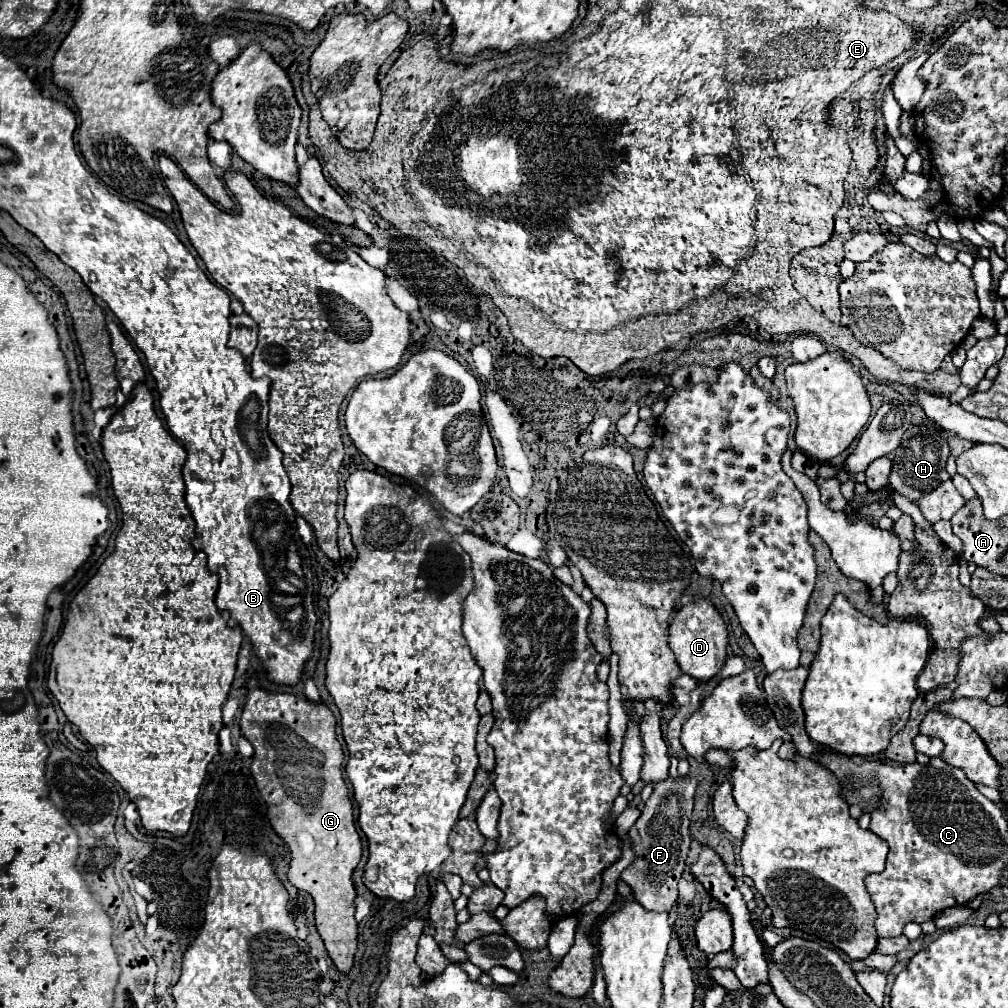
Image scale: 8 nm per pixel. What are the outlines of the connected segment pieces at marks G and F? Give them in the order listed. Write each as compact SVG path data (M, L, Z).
M256 679L250 681L248 699L240 717L240 731L252 743L252 777L260 791L262 801L266 803L268 821L278 833L278 837L290 849L290 867L288 881L298 889L306 891L314 899L314 919L316 929L326 945L326 951L338 971L348 973L354 965L356 945L358 945L358 923L354 919L356 909L356 889L352 881L352 873L360 863L362 845L360 835L354 827L352 803L348 797L348 789L342 777L342 745L336 739L336 719L332 711L324 703L310 703L304 697L294 697L288 693L266 693L256 687Z
M668 777L660 781L648 797L642 815L630 827L636 861L628 869L624 869L622 881L632 887L634 899L648 911L670 913L678 901L678 881L682 877L684 861L690 851L690 819L694 805L692 789L696 789L696 781L692 781L690 777Z

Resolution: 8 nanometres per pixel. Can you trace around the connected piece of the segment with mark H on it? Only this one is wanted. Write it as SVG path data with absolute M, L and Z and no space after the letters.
M924 423L918 427L910 427L904 437L900 447L894 451L892 457L892 473L888 479L888 485L898 491L900 495L908 497L910 501L918 501L926 493L934 491L942 481L950 479L946 473L946 459L948 459L948 441L942 435L942 429L938 429L934 423Z

